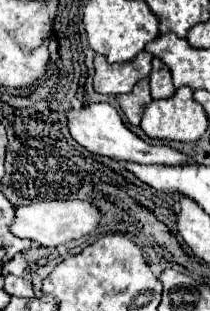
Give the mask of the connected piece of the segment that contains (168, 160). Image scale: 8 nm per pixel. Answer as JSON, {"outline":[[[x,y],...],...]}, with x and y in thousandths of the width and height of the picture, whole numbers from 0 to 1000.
{"outline":[[[429,334],[400,341],[381,354],[324,354],[324,412],[343,444],[362,444],[371,463],[390,463],[410,482],[448,489],[448,495],[486,495],[543,514],[581,514],[581,521],[648,521],[648,527],[771,527],[771,534],[886,534],[886,527],[924,527],[924,514],[867,489],[848,489],[819,469],[790,463],[714,463],[695,450],[676,450],[667,437],[648,437],[638,424],[619,424],[571,367],[552,360],[543,341],[524,334]]]}

